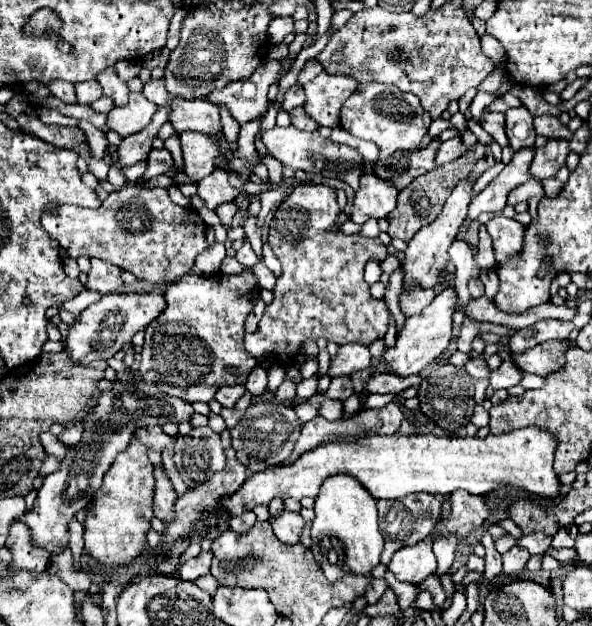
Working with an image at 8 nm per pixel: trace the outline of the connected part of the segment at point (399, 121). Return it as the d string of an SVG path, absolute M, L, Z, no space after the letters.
M365 84L359 86L343 104L339 126L349 134L375 142L379 146L379 162L391 158L399 150L419 152L421 142L427 136L427 128L423 124L423 106L419 98L409 92L399 92L399 88L389 84Z

